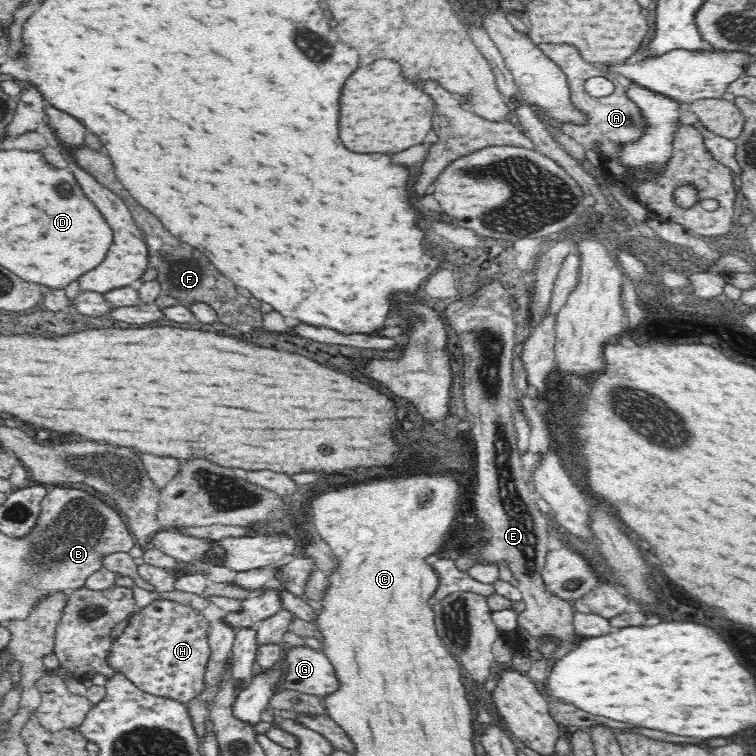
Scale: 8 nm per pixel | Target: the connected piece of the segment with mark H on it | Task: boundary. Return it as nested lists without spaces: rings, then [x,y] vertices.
[[[158,598],[145,607],[137,607],[128,617],[122,634],[104,659],[140,690],[186,703],[204,690],[204,672],[210,658],[209,635],[210,623],[200,611],[191,605]]]

